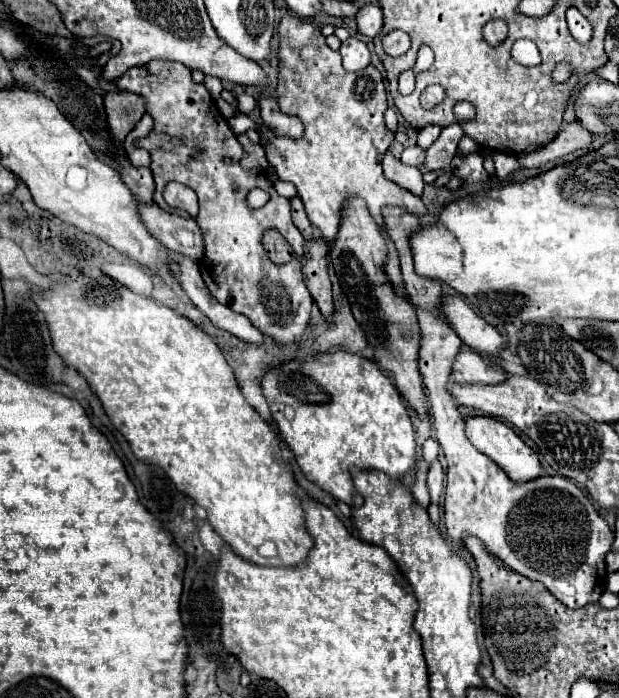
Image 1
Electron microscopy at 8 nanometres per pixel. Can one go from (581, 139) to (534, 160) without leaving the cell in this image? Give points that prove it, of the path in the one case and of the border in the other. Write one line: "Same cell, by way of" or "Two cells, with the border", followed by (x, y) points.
Same cell, by way of (557, 152)

